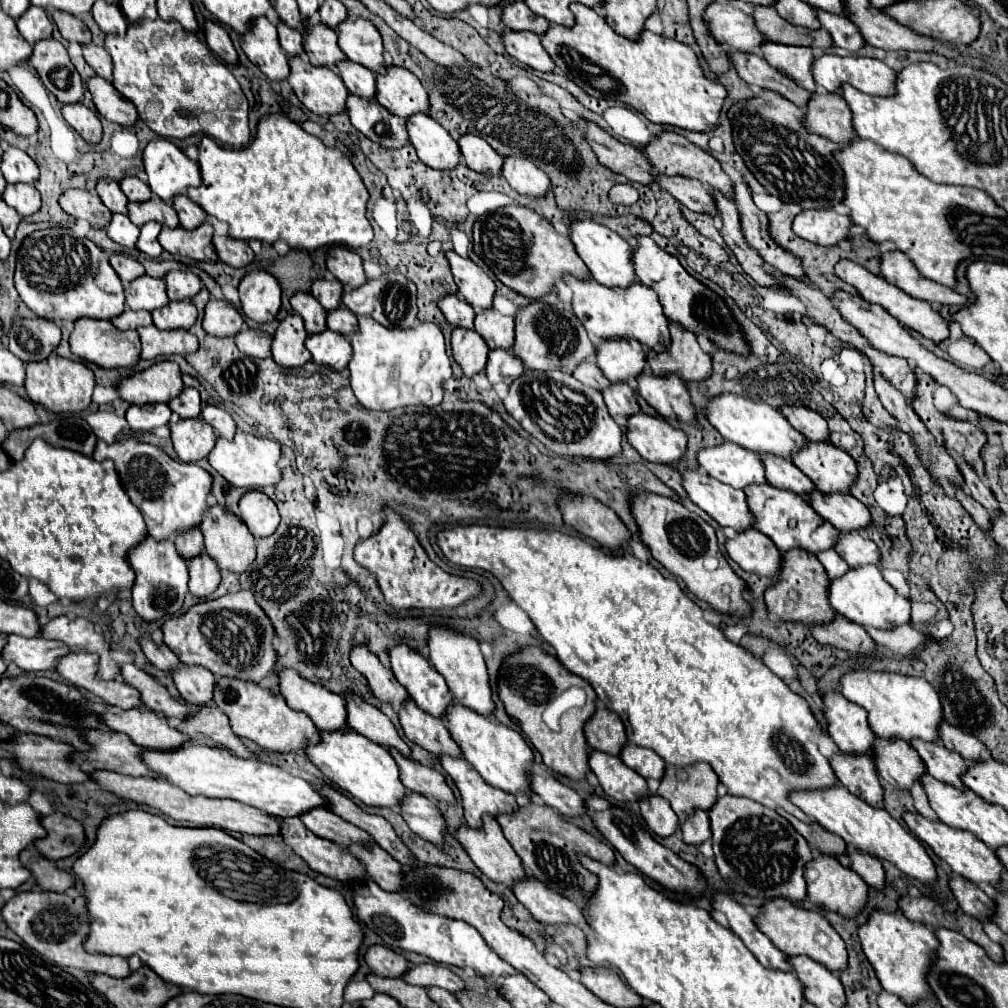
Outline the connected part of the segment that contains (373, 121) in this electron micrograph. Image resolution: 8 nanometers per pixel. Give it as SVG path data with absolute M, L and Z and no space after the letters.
M348 95L346 113L348 113L352 125L360 133L364 133L370 141L374 141L382 147L398 149L408 143L408 131L406 131L404 119L392 115L376 99L364 101L362 97Z

